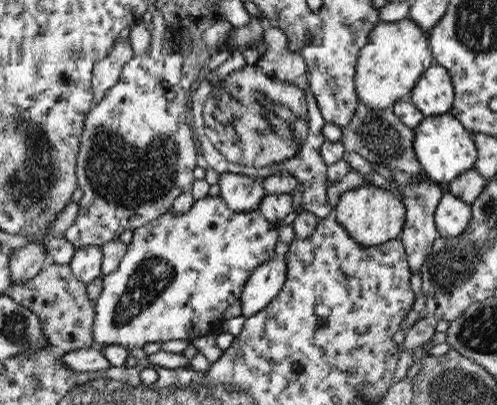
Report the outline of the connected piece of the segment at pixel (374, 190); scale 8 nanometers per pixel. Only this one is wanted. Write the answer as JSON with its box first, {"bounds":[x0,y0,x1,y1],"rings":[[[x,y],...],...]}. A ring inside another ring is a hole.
{"bounds":[335,184,406,247],"rings":[[[372,184],[362,185],[342,193],[335,208],[335,218],[348,230],[349,236],[354,241],[360,242],[365,247],[378,246],[399,239],[406,219],[406,207],[392,191]]]}

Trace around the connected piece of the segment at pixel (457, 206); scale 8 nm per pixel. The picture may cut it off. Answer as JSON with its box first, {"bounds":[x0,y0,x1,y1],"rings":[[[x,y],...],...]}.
{"bounds":[434,193,473,239],"rings":[[[445,193],[436,208],[434,223],[440,237],[448,239],[466,232],[472,218],[473,206],[453,193]]]}

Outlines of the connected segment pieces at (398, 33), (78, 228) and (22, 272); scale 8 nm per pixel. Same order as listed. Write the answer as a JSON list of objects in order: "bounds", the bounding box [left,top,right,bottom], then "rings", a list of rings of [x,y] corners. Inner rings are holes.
[{"bounds":[355,18,438,110],"rings":[[[408,18],[377,23],[356,61],[355,89],[358,100],[374,110],[391,108],[394,103],[409,99],[418,80],[434,65],[438,64],[428,35],[416,21]]]},{"bounds":[64,50,196,247],"rings":[[[150,50],[146,56],[142,58],[132,57],[122,67],[119,81],[112,87],[104,98],[99,101],[95,101],[92,108],[86,113],[84,117],[82,134],[80,135],[79,149],[76,159],[76,176],[78,176],[78,186],[84,191],[84,196],[79,202],[80,210],[78,216],[74,220],[74,225],[70,226],[64,237],[66,240],[76,247],[89,247],[96,246],[102,247],[104,244],[111,241],[118,241],[119,237],[125,230],[134,231],[142,226],[153,223],[153,220],[165,215],[166,212],[170,212],[173,209],[173,204],[180,195],[185,195],[185,192],[191,192],[192,184],[194,184],[194,166],[196,166],[196,146],[194,146],[194,140],[192,140],[192,130],[190,124],[188,124],[188,118],[186,117],[186,103],[188,93],[184,92],[180,85],[180,70],[183,62],[183,57],[180,53],[171,53],[166,56],[166,52],[162,54],[160,50]]]},{"bounds":[10,243,46,282],"rings":[[[37,243],[10,250],[10,269],[13,270],[14,282],[32,280],[34,276],[38,276],[44,266],[46,254],[44,247]]]}]

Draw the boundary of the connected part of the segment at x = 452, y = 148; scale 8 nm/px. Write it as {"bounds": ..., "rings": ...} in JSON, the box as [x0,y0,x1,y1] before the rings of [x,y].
{"bounds":[413,113,477,184],"rings":[[[450,113],[424,117],[424,120],[413,128],[413,149],[421,169],[429,180],[435,184],[450,182],[474,168],[477,162],[477,145],[474,136],[464,125]]]}

